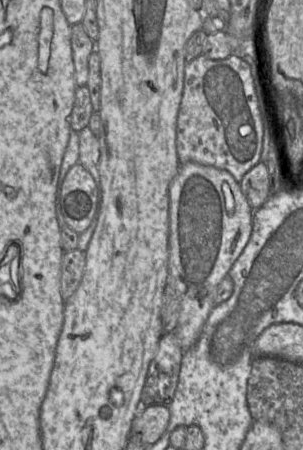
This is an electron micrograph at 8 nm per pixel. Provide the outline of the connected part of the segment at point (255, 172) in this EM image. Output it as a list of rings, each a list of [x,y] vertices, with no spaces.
[[[259,162],[250,169],[239,184],[254,211],[263,206],[270,196],[268,169],[263,162]]]

